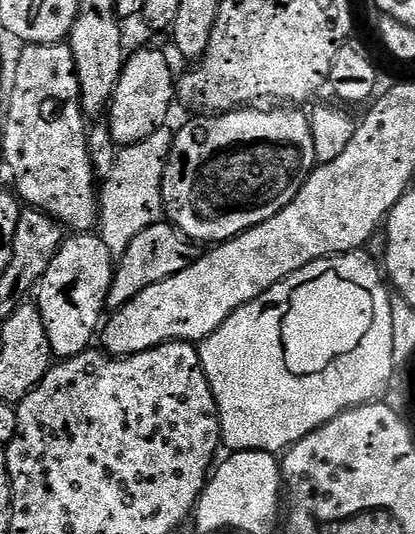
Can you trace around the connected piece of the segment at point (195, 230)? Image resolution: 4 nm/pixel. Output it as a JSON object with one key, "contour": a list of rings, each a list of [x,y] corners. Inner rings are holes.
{"contour":[[[240,107],[230,109],[228,113],[214,115],[195,115],[192,121],[187,121],[174,134],[172,147],[168,153],[167,166],[163,177],[163,212],[166,220],[175,228],[180,229],[187,237],[196,243],[222,243],[232,241],[237,235],[265,223],[265,219],[273,219],[301,191],[301,187],[309,179],[309,175],[317,168],[315,152],[313,151],[313,135],[308,114],[299,107]]]}

